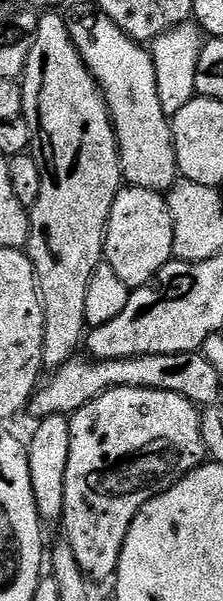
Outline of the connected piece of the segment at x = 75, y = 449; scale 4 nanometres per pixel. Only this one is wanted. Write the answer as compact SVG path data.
M141 387L108 389L107 392L102 393L97 399L93 399L85 407L81 407L75 413L70 414L69 467L65 467L65 507L63 508L61 526L63 525L62 536L69 547L73 549L76 561L80 564L80 569L86 578L92 582L107 580L110 582L119 572L119 560L121 559L121 551L125 547L125 539L129 535L129 527L133 523L135 516L141 511L141 507L145 507L145 503L153 500L158 493L164 493L166 489L176 485L187 473L192 473L195 468L204 464L207 457L207 448L201 435L200 416L200 410L195 404L181 395L170 393L169 391L142 389Z

